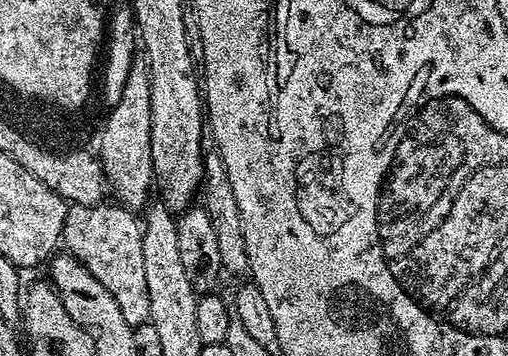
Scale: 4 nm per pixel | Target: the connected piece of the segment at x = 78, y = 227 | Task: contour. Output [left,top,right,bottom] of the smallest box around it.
[62,205,150,328]

